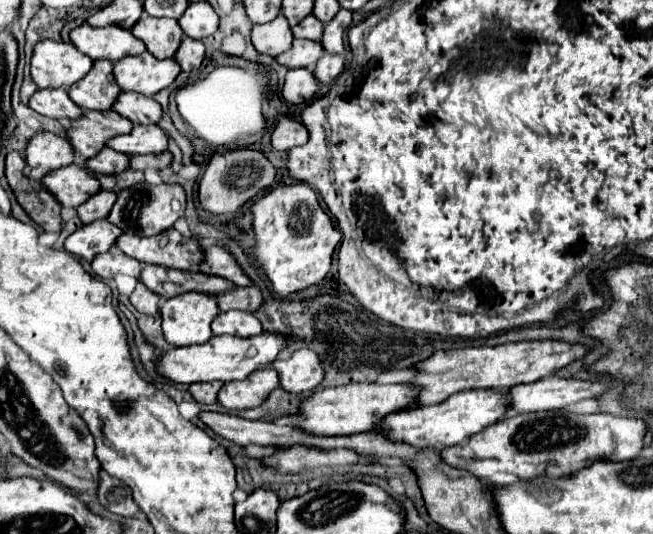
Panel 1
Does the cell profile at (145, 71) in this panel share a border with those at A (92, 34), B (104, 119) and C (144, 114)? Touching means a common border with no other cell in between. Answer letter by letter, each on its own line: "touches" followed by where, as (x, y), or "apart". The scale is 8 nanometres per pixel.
A: touches (129, 55)
B: apart
C: touches (137, 93)

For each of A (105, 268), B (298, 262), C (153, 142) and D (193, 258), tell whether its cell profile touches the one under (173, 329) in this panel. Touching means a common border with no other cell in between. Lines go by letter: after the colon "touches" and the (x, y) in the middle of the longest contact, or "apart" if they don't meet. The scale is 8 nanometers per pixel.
A: apart
B: apart
C: apart
D: apart

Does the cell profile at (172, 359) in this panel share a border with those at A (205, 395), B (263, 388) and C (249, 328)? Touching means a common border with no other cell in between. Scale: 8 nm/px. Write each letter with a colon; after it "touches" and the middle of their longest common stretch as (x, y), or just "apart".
A: touches (204, 382)
B: touches (246, 376)
C: touches (238, 336)

